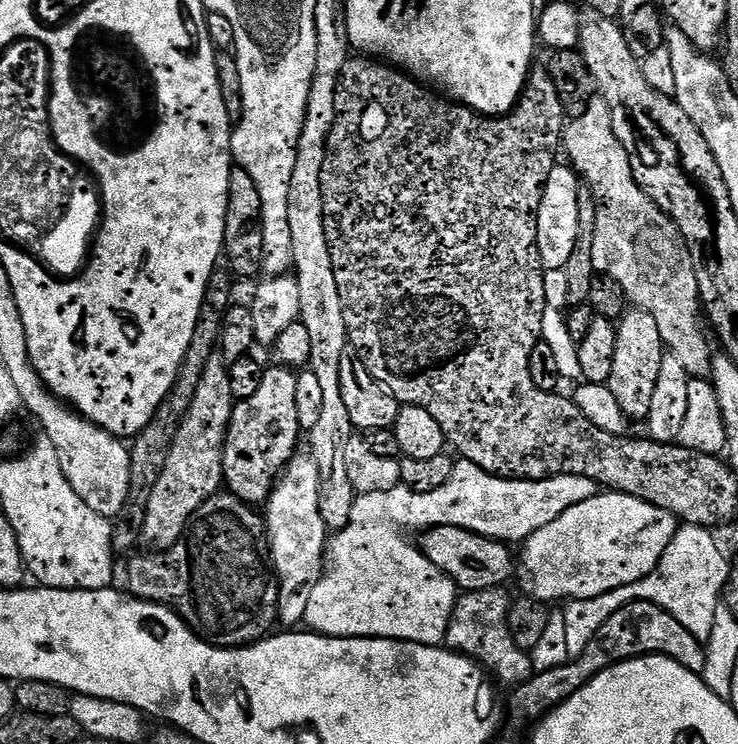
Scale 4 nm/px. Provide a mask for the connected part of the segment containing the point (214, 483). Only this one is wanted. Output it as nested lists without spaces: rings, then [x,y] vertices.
[[[219,355],[212,356],[202,374],[202,382],[198,382],[194,402],[190,402],[190,410],[186,410],[186,418],[182,418],[178,434],[174,434],[170,458],[166,458],[166,466],[162,466],[162,474],[158,482],[154,482],[154,490],[150,490],[142,537],[149,549],[173,548],[202,505],[221,491],[224,484],[224,439],[233,403],[228,365]]]

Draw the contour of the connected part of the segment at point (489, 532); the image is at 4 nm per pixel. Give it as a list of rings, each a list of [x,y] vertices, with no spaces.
[[[460,458],[453,463],[450,482],[446,486],[438,486],[438,490],[430,490],[430,494],[418,494],[406,487],[398,487],[383,493],[384,508],[392,515],[396,524],[405,524],[408,528],[458,527],[479,536],[489,536],[491,540],[505,542],[523,542],[534,530],[542,530],[542,526],[550,526],[558,514],[566,514],[570,506],[578,506],[578,502],[586,502],[586,498],[598,495],[596,481],[581,476],[550,476],[547,480],[503,480],[501,476],[492,476],[486,470],[474,466],[474,462]]]

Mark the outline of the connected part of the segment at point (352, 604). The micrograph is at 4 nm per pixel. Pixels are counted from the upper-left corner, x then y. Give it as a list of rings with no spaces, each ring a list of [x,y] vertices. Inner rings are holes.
[[[353,511],[350,522],[342,531],[335,535],[330,542],[330,567],[320,578],[320,588],[332,591],[332,601],[328,604],[328,620],[332,623],[330,628],[333,636],[370,636],[382,640],[405,640],[406,642],[414,642],[415,644],[435,644],[443,645],[448,639],[448,627],[450,626],[450,618],[452,611],[458,599],[458,589],[456,581],[451,580],[442,570],[438,570],[438,566],[434,566],[434,562],[430,562],[430,558],[426,558],[423,552],[415,543],[407,544],[398,533],[392,532],[388,536],[388,541],[384,541],[380,537],[380,531],[384,528],[384,520],[376,512],[360,512]]]

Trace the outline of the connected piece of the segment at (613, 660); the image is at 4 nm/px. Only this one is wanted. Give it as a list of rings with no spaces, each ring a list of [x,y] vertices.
[[[636,600],[633,604],[622,606],[622,610],[615,612],[605,622],[602,630],[594,634],[576,661],[554,670],[535,673],[524,684],[515,685],[513,692],[516,693],[508,700],[513,722],[524,724],[527,720],[539,721],[553,708],[569,700],[575,692],[582,690],[582,686],[586,686],[598,674],[602,674],[602,670],[612,668],[623,660],[637,660],[639,656],[665,656],[686,670],[700,674],[706,662],[706,648],[694,638],[694,634],[690,634],[690,630],[686,630],[686,626],[682,626],[682,622],[678,622],[666,610],[648,600]]]

